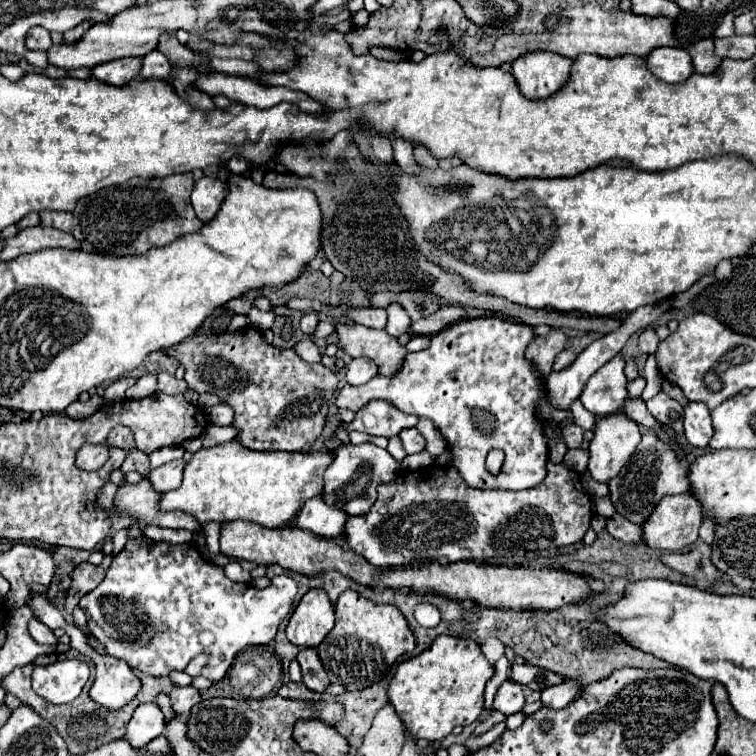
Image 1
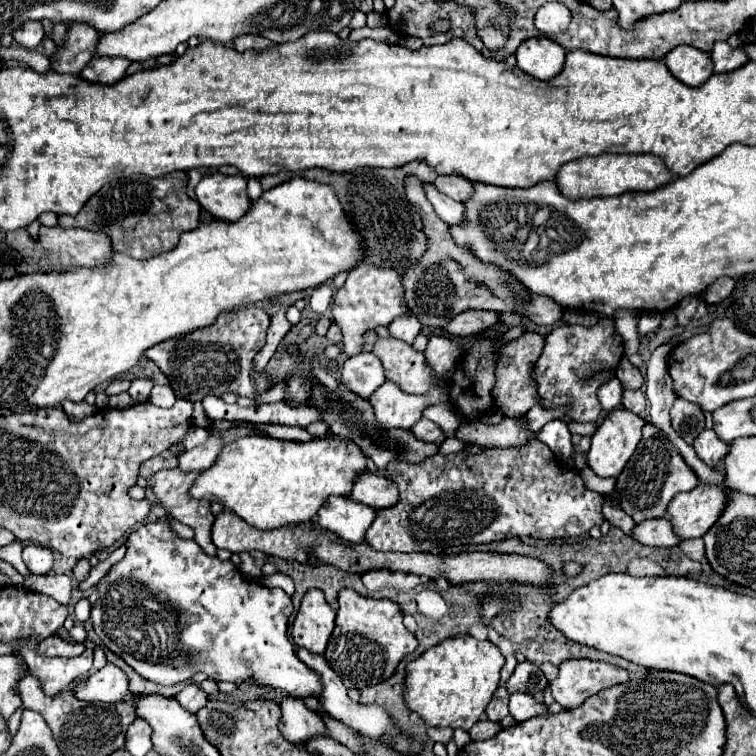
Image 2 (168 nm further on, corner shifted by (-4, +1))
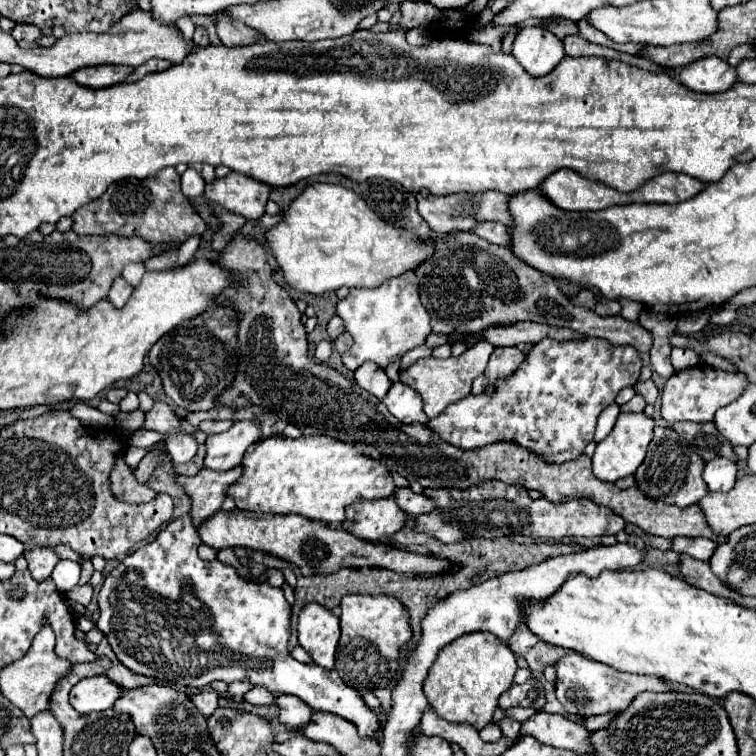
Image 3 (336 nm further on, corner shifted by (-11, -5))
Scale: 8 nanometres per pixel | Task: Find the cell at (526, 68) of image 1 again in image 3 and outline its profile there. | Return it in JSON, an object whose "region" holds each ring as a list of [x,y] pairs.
{"region":[[[522,28],[514,40],[514,58],[530,76],[544,76],[552,72],[564,54],[564,44],[546,28]]]}

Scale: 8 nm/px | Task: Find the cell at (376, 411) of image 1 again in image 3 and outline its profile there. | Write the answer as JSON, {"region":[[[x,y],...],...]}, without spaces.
{"region":[[[402,382],[392,384],[390,392],[386,394],[386,398],[382,402],[386,404],[388,412],[392,412],[402,424],[412,424],[412,422],[426,424],[428,422],[428,418],[422,410],[420,396]]]}

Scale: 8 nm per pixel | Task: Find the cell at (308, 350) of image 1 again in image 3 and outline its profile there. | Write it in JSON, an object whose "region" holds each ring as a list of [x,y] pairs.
{"region":[[[366,362],[364,366],[360,366],[360,368],[354,372],[354,382],[356,382],[362,390],[374,394],[374,396],[380,398],[380,400],[388,394],[390,386],[392,386],[392,382],[390,382],[390,378],[386,376],[386,372],[384,372],[380,366],[376,366],[374,362]]]}

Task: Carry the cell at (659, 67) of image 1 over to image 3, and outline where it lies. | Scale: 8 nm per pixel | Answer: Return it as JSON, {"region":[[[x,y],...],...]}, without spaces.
{"region":[[[708,56],[684,66],[678,80],[694,92],[724,92],[736,82],[736,70],[726,60]]]}

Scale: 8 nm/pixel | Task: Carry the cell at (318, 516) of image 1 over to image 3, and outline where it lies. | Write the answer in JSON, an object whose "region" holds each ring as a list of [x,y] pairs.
{"region":[[[392,498],[360,500],[346,510],[348,532],[366,542],[378,542],[382,536],[396,534],[406,524],[406,514]]]}

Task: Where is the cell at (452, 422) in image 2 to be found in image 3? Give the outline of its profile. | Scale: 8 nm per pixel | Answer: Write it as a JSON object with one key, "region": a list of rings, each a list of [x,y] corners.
{"region":[[[486,340],[476,342],[472,348],[466,350],[466,354],[462,354],[460,358],[446,358],[446,360],[438,360],[434,356],[430,358],[420,358],[416,360],[410,368],[400,370],[400,382],[404,382],[406,386],[414,388],[424,402],[424,412],[428,418],[436,418],[438,414],[442,414],[452,402],[464,398],[470,392],[472,380],[476,376],[480,376],[488,364],[488,358],[492,354],[496,346],[492,346]]]}

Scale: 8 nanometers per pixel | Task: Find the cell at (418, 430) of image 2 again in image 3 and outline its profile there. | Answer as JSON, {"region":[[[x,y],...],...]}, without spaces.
{"region":[[[544,338],[530,348],[528,360],[512,376],[508,376],[504,382],[496,382],[496,392],[492,396],[468,394],[466,398],[448,406],[444,414],[430,420],[428,428],[438,434],[440,440],[466,450],[506,440],[542,454],[548,462],[562,464],[584,452],[586,444],[594,438],[600,412],[614,402],[622,388],[634,386],[640,380],[642,366],[642,358],[636,354],[636,350],[632,350],[632,346],[612,346],[602,338],[584,338],[576,342],[556,342],[552,338]]]}

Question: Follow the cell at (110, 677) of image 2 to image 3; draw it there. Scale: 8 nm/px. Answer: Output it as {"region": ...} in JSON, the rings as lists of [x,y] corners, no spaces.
{"region":[[[102,674],[102,676],[80,680],[70,692],[70,704],[80,714],[102,712],[112,708],[114,702],[120,698],[120,694],[122,694],[122,688]]]}

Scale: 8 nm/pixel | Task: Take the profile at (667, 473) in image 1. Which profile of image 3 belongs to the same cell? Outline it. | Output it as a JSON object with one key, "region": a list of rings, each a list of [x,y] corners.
{"region":[[[656,426],[654,438],[648,446],[648,454],[634,472],[634,478],[636,478],[636,486],[648,498],[686,508],[696,504],[708,494],[708,486],[702,480],[702,470],[704,470],[704,460],[686,442],[680,442],[680,434],[676,434],[672,428]]]}

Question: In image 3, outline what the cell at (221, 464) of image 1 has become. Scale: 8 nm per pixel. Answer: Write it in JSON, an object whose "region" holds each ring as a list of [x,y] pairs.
{"region":[[[270,436],[254,442],[242,458],[242,476],[236,484],[228,486],[230,496],[240,510],[258,514],[300,514],[314,522],[340,524],[344,520],[344,508],[356,500],[388,498],[394,492],[394,482],[386,466],[358,454],[350,444],[334,440],[330,436],[300,436],[296,440],[286,436]]]}

